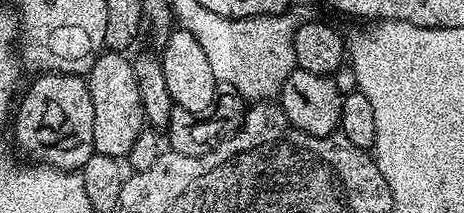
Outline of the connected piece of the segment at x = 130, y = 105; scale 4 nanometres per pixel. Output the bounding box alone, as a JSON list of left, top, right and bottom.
[86,50,146,160]

